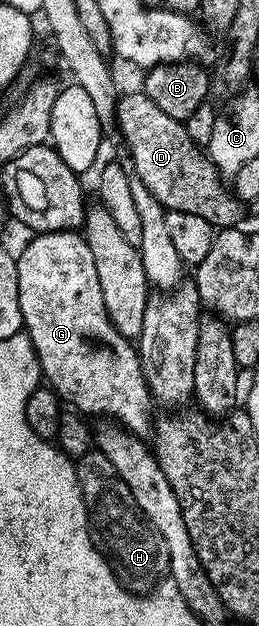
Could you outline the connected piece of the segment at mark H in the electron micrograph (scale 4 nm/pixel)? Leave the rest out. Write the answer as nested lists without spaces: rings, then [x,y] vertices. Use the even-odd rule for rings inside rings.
[[[92,449],[77,460],[76,466],[94,546],[105,557],[114,570],[114,576],[127,591],[153,591],[163,582],[170,569],[168,545],[164,545],[164,537],[160,537],[158,530],[142,518],[128,485],[120,477],[120,473],[116,473],[116,465],[112,465],[112,461],[108,461],[102,451]]]

